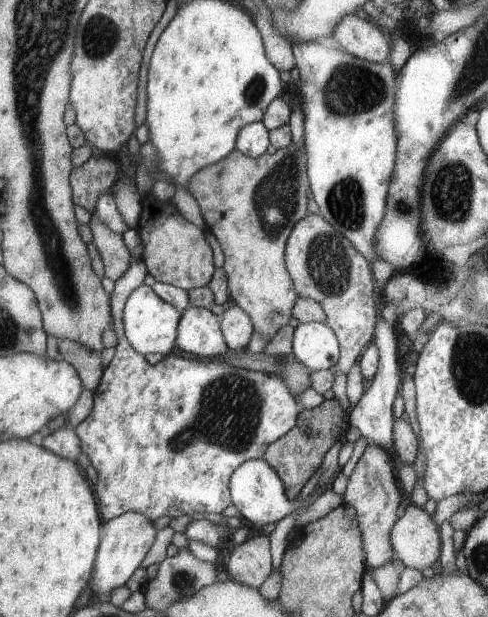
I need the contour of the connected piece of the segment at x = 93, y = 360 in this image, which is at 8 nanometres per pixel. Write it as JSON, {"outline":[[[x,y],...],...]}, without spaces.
{"outline":[[[68,338],[59,342],[58,349],[64,360],[81,371],[82,383],[85,383],[86,389],[96,391],[105,369],[102,365],[101,353],[95,353],[94,350]]]}

